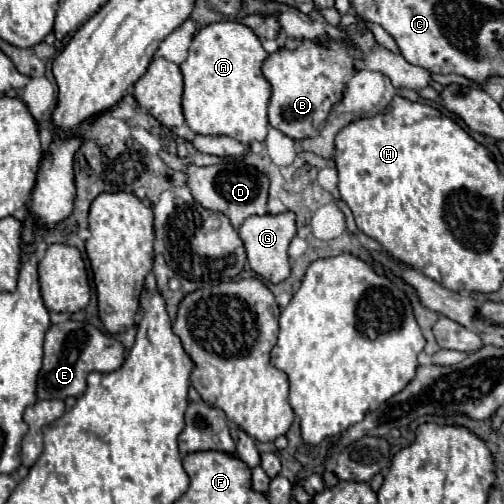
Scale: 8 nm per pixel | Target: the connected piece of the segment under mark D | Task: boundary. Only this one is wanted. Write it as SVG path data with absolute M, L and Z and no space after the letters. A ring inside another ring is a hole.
M228 159L218 165L210 167L188 167L188 187L192 191L192 197L206 209L218 211L226 215L234 229L240 229L240 225L252 217L252 215L266 215L266 201L268 201L268 177L256 171L254 167L248 167L240 159Z

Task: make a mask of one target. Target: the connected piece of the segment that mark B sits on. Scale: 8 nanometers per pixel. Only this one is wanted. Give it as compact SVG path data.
M300 39L296 51L280 49L264 61L264 77L272 87L272 97L268 105L270 125L294 141L302 141L314 135L332 111L332 103L340 99L344 83L356 73L352 53L344 41L330 41L326 45L314 43L310 39Z

